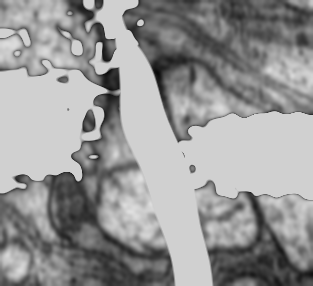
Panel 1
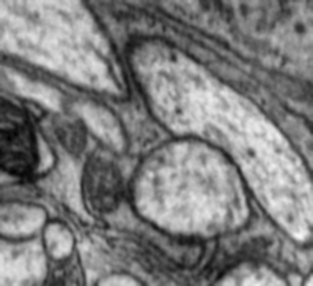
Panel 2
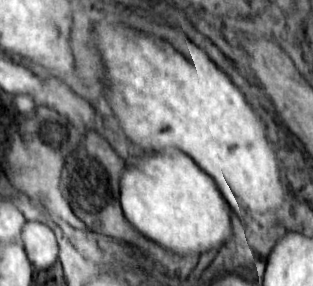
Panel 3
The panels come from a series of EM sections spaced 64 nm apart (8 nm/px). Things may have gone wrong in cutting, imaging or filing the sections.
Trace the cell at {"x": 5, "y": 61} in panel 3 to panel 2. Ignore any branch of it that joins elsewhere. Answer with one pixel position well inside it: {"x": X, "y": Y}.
{"x": 51, "y": 100}

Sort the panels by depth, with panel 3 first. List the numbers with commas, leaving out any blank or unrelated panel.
3, 2, 1

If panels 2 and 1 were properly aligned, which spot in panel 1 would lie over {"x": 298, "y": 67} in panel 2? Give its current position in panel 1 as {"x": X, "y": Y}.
{"x": 301, "y": 74}

